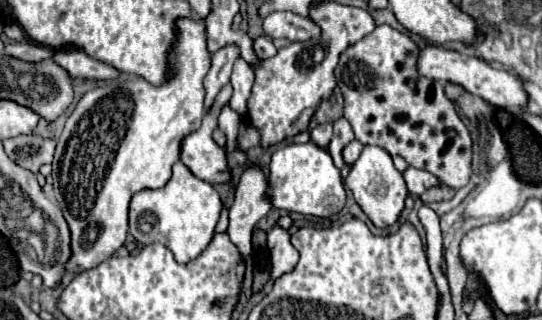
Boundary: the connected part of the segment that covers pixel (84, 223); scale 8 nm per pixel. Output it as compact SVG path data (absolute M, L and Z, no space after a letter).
M192 18L192 20L178 20L178 42L176 46L170 50L168 54L168 62L170 62L170 78L166 84L162 86L154 86L150 82L146 82L144 78L140 76L124 76L122 80L116 80L116 82L110 82L106 86L100 86L100 88L94 88L90 92L86 92L74 112L70 114L70 118L66 120L66 126L64 126L64 132L60 134L58 138L58 146L56 146L56 154L54 154L54 162L52 162L52 178L54 178L54 196L58 200L58 206L62 208L62 214L68 222L68 228L70 228L70 234L72 234L72 240L70 240L70 248L72 248L72 256L70 260L66 262L66 272L68 274L74 274L74 272L80 272L80 266L84 268L96 268L100 262L112 258L112 254L122 248L126 236L128 236L128 206L130 206L130 200L136 192L140 190L156 190L156 188L162 188L168 178L172 176L172 164L178 160L180 156L180 140L190 134L192 130L198 130L200 128L200 122L202 122L202 116L204 116L204 86L202 86L202 80L210 68L210 52L206 48L206 32L204 32L204 20L200 18Z

